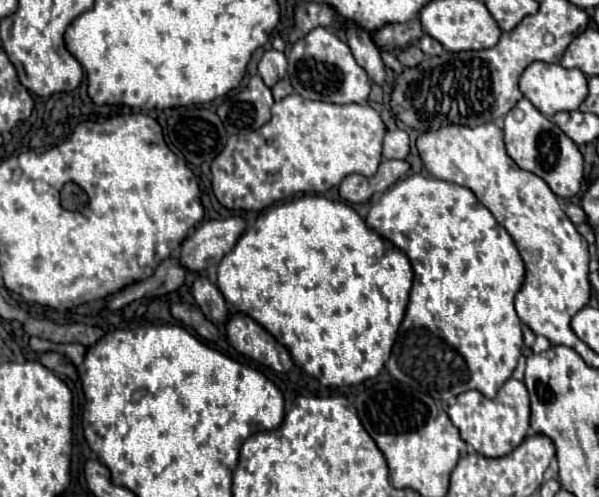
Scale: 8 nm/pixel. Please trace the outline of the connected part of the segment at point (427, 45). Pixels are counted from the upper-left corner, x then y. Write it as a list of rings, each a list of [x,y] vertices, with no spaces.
[[[422,36],[422,40],[420,40],[420,48],[422,48],[422,52],[426,54],[426,56],[442,56],[444,54],[444,48],[442,48],[442,44],[438,44],[434,38],[430,38],[430,36]]]

